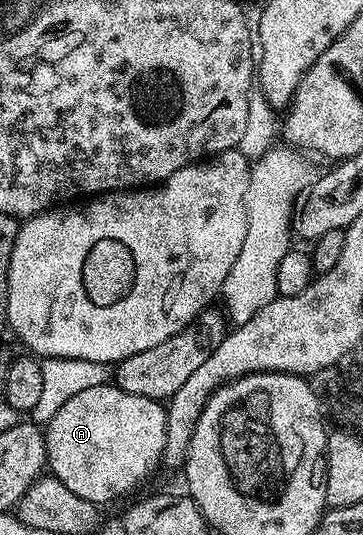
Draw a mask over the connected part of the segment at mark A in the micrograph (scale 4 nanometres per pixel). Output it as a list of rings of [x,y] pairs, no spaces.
[[[116,383],[79,391],[79,395],[67,399],[67,403],[63,403],[63,407],[59,407],[59,411],[55,411],[53,418],[44,426],[48,472],[58,477],[63,487],[75,491],[75,495],[98,507],[127,496],[140,481],[147,480],[156,471],[157,464],[162,464],[167,439],[166,412],[162,402],[147,399],[143,395],[131,395],[131,391],[123,391]]]

